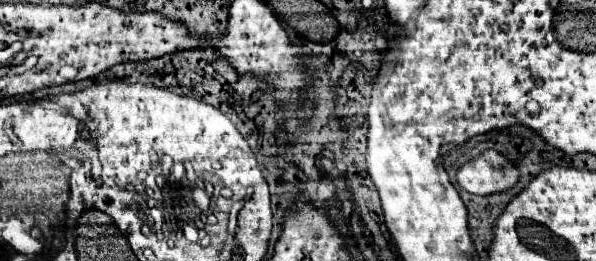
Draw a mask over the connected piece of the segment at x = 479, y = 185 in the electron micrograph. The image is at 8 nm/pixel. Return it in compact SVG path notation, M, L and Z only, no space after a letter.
M491 149L457 171L459 185L473 195L493 195L517 185L521 173L499 151Z

